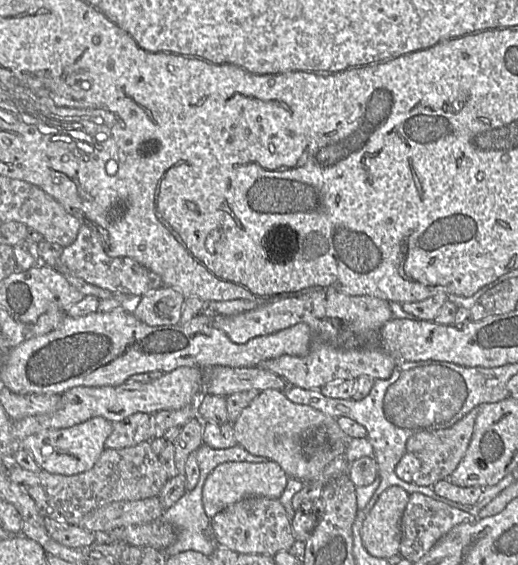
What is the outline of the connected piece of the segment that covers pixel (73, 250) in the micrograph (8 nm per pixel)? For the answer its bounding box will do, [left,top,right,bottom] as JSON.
[60,224,164,299]

